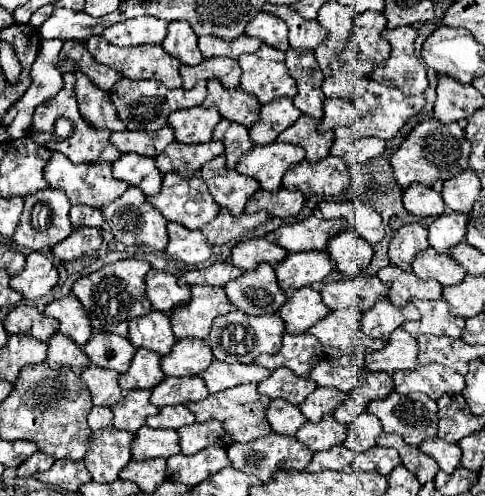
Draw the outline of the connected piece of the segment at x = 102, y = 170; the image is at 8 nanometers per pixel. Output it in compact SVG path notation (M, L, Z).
M51 150L51 158L43 170L43 178L51 188L59 188L67 194L71 204L89 204L95 208L105 206L107 202L119 198L129 184L123 180L115 180L111 176L111 164L109 162L95 162L95 164L73 164L69 158L65 158L61 152Z

